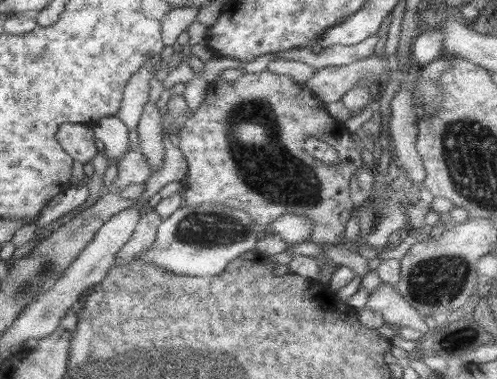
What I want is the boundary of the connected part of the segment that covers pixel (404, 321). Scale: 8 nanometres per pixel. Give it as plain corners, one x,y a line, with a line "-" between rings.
382,283
371,293
366,304
368,310
380,313
385,322
394,327
413,328
427,334
426,321
410,306
394,287

